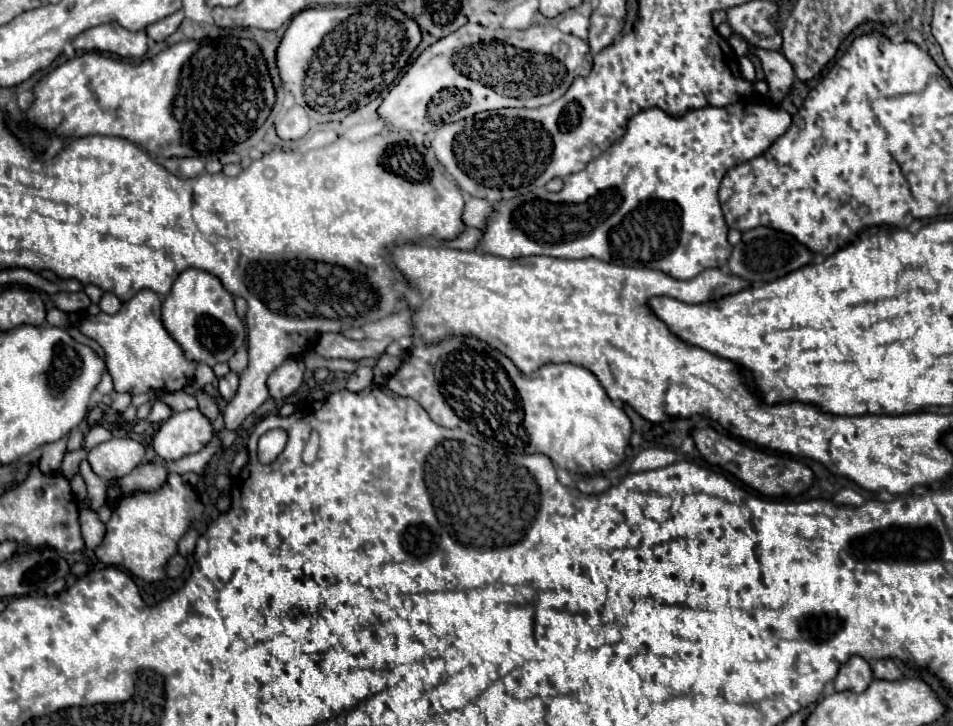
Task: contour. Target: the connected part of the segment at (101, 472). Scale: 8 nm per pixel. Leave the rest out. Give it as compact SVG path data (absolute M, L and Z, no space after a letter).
M112 438L88 452L92 470L102 478L122 478L144 460L144 446L132 438Z

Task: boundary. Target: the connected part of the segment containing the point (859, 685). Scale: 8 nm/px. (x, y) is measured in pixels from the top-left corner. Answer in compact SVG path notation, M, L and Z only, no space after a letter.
M852 656L846 664L840 666L838 676L834 680L834 688L836 692L842 692L842 690L864 692L870 686L870 682L872 682L870 664L860 656Z

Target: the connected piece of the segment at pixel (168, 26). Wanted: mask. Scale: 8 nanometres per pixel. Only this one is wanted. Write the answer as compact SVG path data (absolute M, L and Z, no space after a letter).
M178 10L178 12L174 12L174 14L166 16L164 20L160 20L160 22L156 22L156 24L148 26L148 28L146 28L146 34L148 34L148 38L152 38L154 42L164 42L170 34L176 32L176 28L180 26L182 20L184 20L184 12Z

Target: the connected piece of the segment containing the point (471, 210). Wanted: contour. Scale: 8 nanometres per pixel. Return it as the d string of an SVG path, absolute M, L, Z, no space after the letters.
M470 198L462 212L462 222L468 228L482 228L486 224L486 218L492 214L492 206L486 200Z

